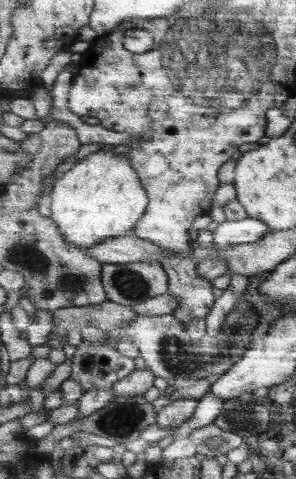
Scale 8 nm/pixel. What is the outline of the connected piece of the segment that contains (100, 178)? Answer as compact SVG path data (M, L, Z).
M100 150L77 162L55 182L50 200L51 218L58 224L60 233L70 245L80 246L83 250L102 245L109 239L130 235L137 229L150 205L149 192L133 160L129 155L116 154L112 150Z

